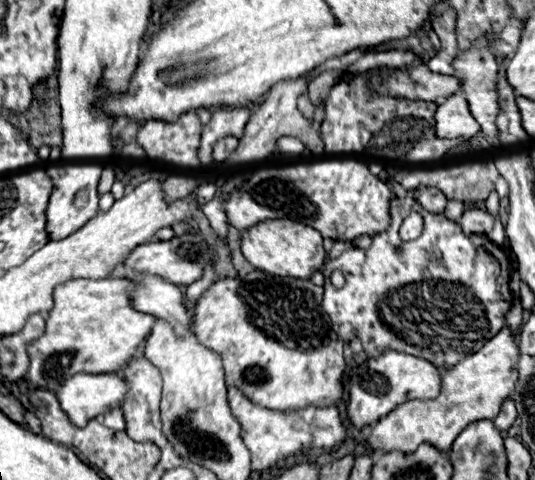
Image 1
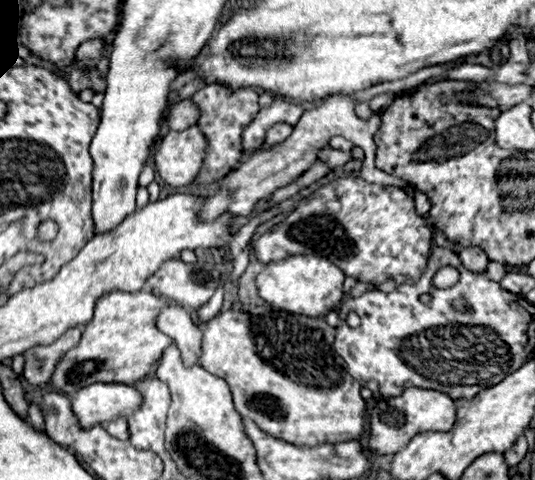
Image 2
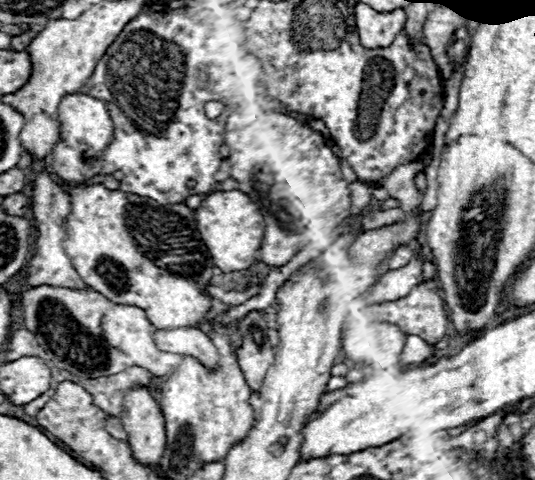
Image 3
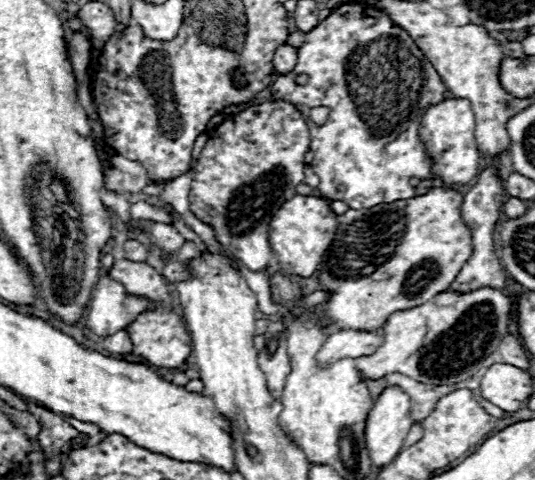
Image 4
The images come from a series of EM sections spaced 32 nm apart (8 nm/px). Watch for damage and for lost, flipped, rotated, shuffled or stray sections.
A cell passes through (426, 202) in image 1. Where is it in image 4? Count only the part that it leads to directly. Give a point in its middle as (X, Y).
(285, 60)

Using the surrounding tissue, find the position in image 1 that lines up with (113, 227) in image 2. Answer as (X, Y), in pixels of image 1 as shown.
(72, 233)

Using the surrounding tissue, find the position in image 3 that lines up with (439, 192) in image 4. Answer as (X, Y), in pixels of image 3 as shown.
(92, 186)

